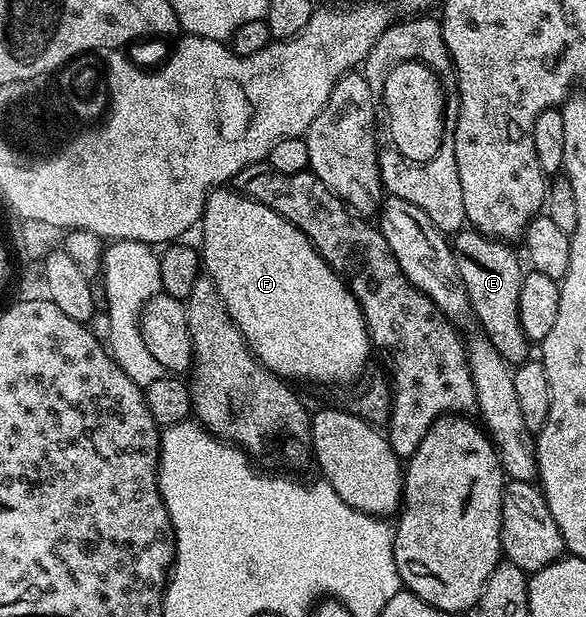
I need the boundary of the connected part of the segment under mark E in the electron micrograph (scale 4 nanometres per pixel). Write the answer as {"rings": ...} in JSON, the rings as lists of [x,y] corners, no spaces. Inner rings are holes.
{"rings":[[[463,227],[453,234],[452,246],[456,268],[467,291],[473,320],[478,320],[481,336],[491,341],[506,364],[517,367],[531,356],[532,342],[520,327],[520,287],[524,265],[509,244],[491,239],[473,227]]]}

